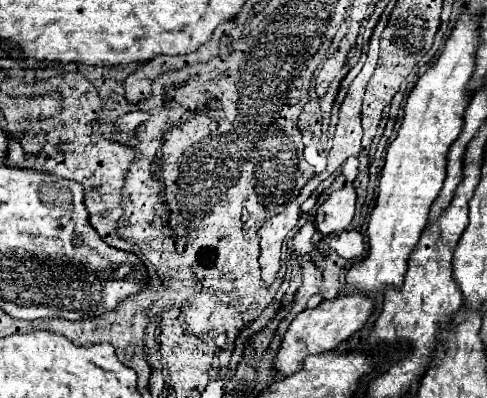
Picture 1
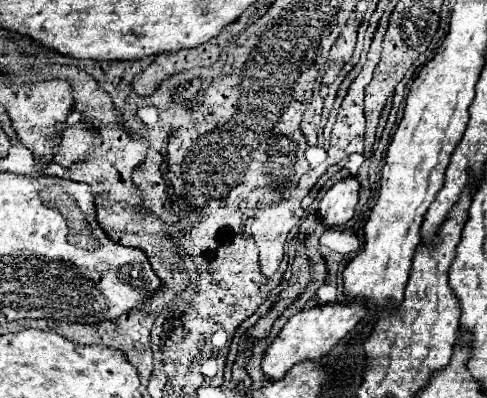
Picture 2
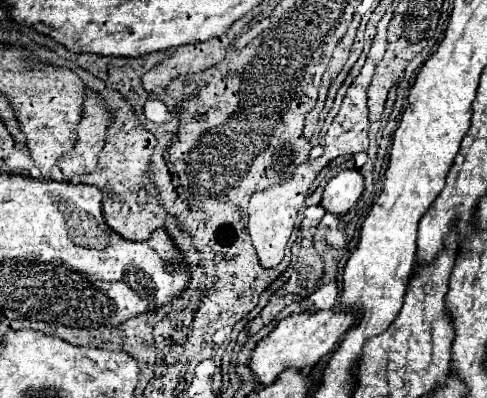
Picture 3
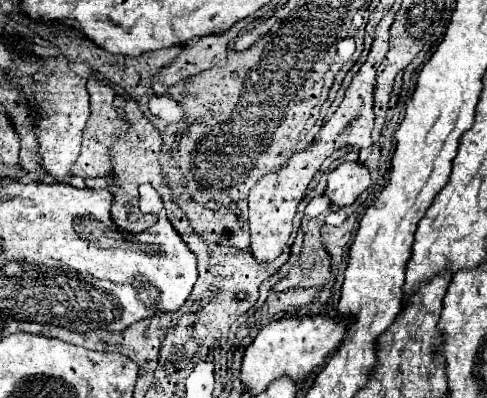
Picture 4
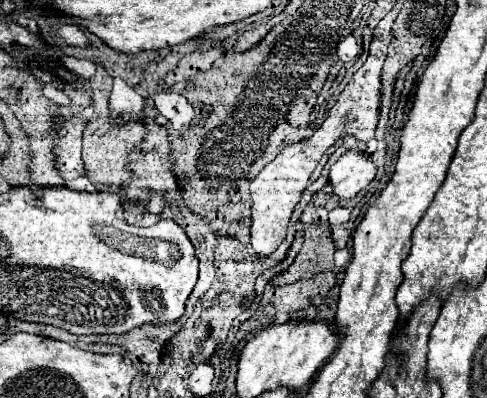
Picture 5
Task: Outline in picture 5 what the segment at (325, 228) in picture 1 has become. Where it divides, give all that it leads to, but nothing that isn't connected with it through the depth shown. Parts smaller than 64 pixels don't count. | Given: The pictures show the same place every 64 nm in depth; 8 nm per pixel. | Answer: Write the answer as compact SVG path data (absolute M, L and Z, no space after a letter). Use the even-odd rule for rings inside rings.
M354 150L346 152L330 168L332 194L342 200L350 200L362 188L366 188L374 180L374 176L376 176L376 166L366 154Z

